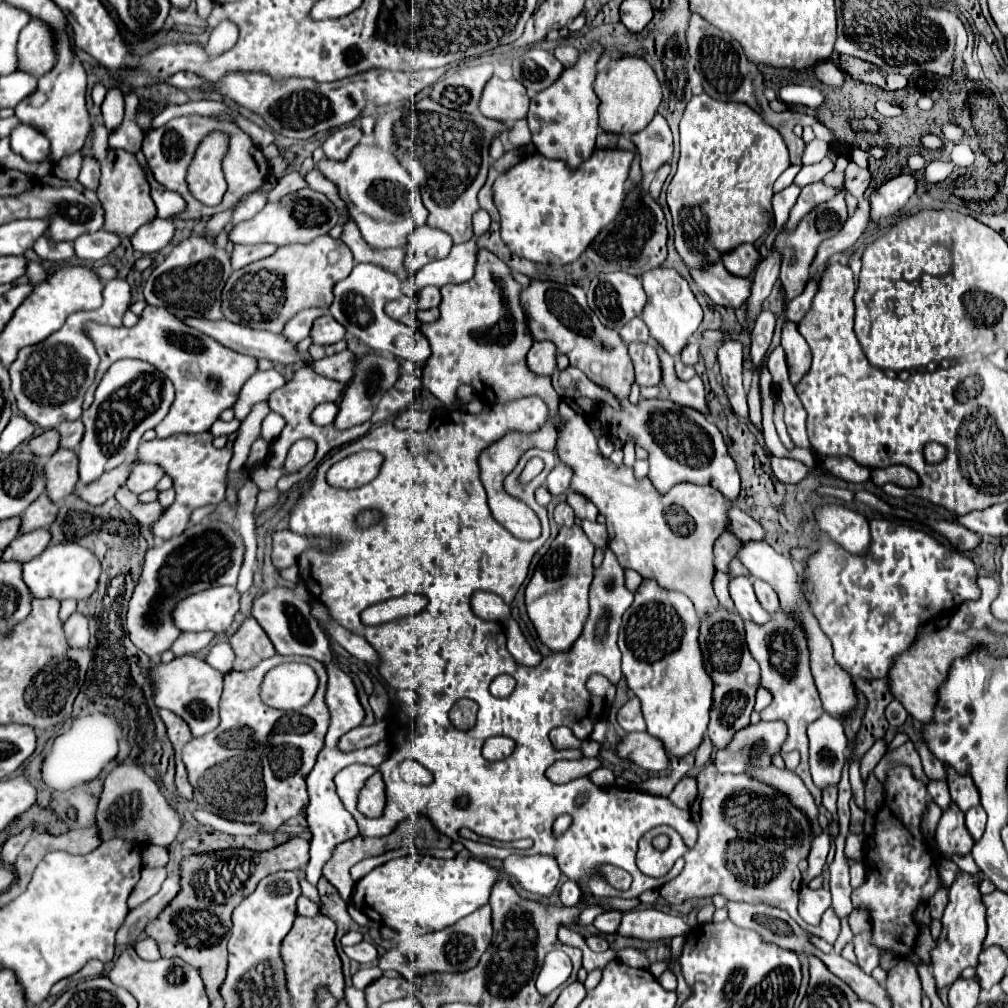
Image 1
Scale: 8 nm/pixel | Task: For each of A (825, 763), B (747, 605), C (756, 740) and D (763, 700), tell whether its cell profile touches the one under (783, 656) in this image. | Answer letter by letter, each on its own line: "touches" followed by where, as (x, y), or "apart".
A: touches (808, 753)
B: touches (759, 623)
C: touches (784, 726)
D: touches (771, 695)

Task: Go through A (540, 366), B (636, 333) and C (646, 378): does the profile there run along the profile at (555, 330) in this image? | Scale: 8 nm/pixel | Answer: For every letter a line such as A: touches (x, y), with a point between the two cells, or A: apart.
A: touches (549, 341)
B: touches (621, 338)
C: touches (631, 361)

